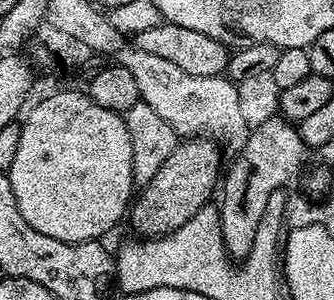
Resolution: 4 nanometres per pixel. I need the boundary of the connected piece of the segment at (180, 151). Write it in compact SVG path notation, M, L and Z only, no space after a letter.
M185 138L177 142L174 153L166 157L162 169L154 173L154 181L139 188L130 207L132 227L140 237L155 237L170 234L210 203L222 179L220 151L210 138Z

